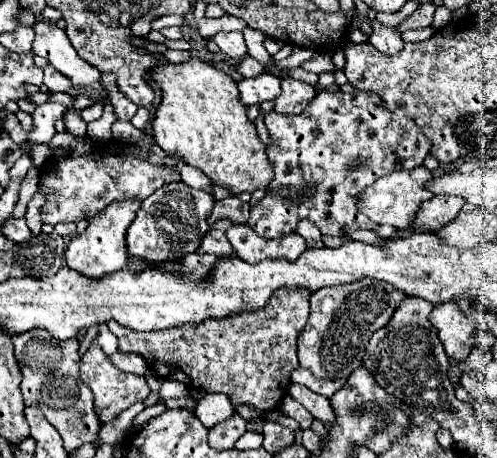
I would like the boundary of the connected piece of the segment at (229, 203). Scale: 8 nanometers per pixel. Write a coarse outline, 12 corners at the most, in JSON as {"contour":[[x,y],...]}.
{"contour":[[237,196],[217,200],[207,222],[219,218],[245,224],[249,204]]}

